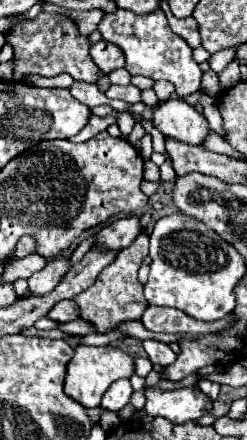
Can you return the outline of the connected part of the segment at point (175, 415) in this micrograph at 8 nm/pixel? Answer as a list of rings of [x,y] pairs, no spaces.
[[[146,388],[146,414],[148,416],[162,416],[170,422],[194,422],[212,410],[212,402],[198,390],[198,396],[192,388],[178,388],[178,390],[160,390],[160,388]]]

